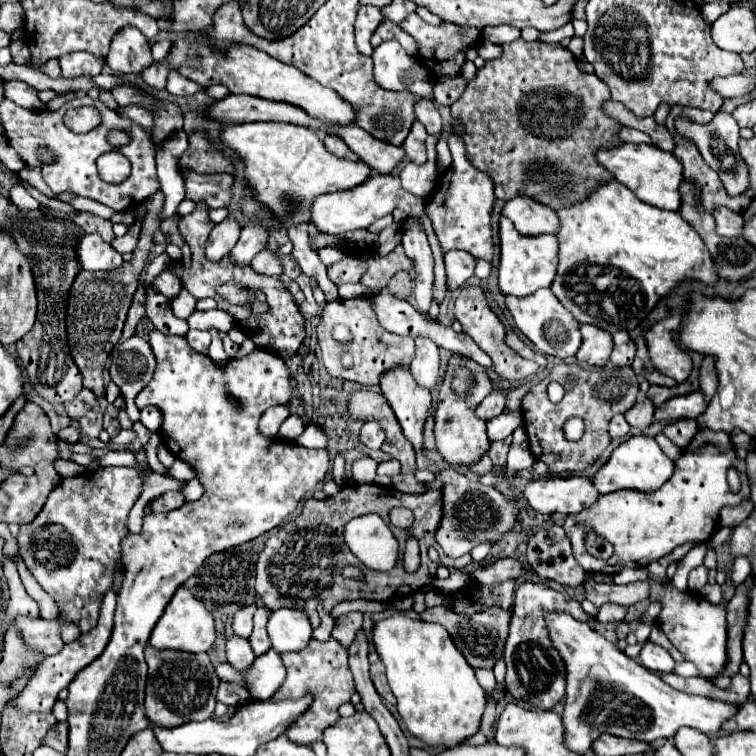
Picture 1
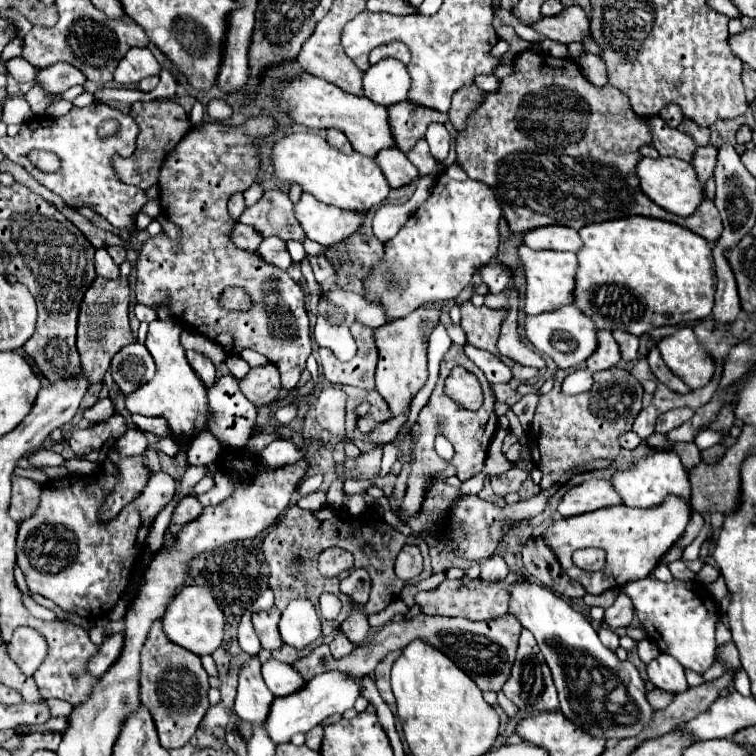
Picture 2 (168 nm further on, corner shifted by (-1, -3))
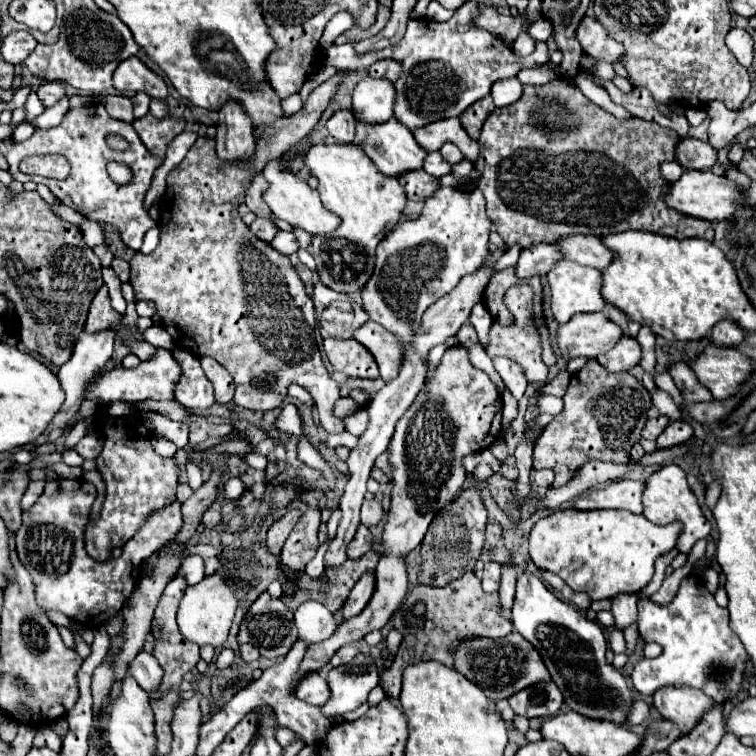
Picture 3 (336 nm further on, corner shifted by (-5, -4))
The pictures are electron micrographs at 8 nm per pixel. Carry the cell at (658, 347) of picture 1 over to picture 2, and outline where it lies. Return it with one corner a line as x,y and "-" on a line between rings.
689,325
677,333
663,337
657,343
665,365
691,389
703,387
713,375
713,361
705,349
699,347
697,337

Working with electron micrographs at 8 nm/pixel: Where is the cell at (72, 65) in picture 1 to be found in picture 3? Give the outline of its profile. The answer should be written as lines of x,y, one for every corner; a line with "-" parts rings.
45,82
45,84
41,84
41,86
37,88
37,96
39,96
41,104
43,104
45,108
49,108
49,106
53,106
61,96
65,96
65,90
63,90
63,86
61,86
59,82

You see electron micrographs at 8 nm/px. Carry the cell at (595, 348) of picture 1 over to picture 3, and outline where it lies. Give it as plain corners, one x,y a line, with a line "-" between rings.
623,336
619,344
607,354
597,356
597,362
609,372
625,372
641,362
641,346
635,338

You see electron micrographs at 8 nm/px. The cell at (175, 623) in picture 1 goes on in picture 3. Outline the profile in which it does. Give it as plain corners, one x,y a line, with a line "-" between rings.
213,572
213,574
205,576
199,584
187,586
185,596
181,598
181,604
179,604
177,624
179,624
181,634
187,640
191,640
199,646
211,644
213,648
219,648
219,646
223,646
223,642
229,636
229,628
231,628
235,610
237,610
237,598
227,584
227,576
223,572

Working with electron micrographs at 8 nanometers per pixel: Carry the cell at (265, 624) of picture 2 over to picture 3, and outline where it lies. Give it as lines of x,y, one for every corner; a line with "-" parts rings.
263,592
253,602
253,606
247,610
247,614
239,626
237,640
239,640
239,644
253,644
261,652
263,658
271,658
271,660
285,658
285,654
291,650
291,646
297,640
293,610
289,610
281,598
273,598
273,596
269,596
269,592

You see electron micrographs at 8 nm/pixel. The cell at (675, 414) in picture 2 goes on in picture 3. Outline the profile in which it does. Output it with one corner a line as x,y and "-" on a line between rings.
683,420
671,422
663,430
663,434
657,438
657,450
667,450
667,448
673,448
673,446
685,444
691,436
693,436
693,428
687,422
683,422

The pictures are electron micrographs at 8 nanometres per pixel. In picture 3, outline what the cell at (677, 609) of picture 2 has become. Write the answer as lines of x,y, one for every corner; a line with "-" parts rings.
695,576
683,578
675,600
667,606
639,600
639,632
647,642
663,646
661,656
655,660
639,660
635,664
631,680
633,688
643,696
653,696
667,686
691,686
725,704
741,690
747,672
747,652
729,626
729,610
717,606
703,580

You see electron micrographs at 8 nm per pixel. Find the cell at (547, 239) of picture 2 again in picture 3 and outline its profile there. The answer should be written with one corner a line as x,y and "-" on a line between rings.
565,236
557,244
563,250
563,256
567,260
573,260
597,270
607,268
607,264
611,264
611,258
613,258
613,252
607,250
607,246
603,246
601,238

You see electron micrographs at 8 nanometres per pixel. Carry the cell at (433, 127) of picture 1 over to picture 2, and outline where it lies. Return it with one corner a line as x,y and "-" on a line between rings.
429,125
427,127
427,133
425,133
425,139
431,147
431,153
437,161
445,161
447,153
449,153
449,133
445,129
445,125

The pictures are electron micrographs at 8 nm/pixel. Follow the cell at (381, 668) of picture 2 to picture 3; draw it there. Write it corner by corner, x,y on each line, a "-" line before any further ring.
467,572
463,578
451,582
445,588
431,588
431,586
415,586
407,598
399,604
399,608
393,614
393,626
399,628
399,624
409,624
407,620
397,618
437,618
427,628
429,632
421,638
415,646
401,646
399,654
395,656
395,662
389,670
383,672
381,684
387,688
389,698
399,698
401,692
401,676
403,670
411,664
425,662
425,660
439,660
441,664
453,668
453,652
457,650
459,642
465,638
503,638
507,636
513,626
509,620
501,618
501,604
497,594
485,594
481,588
481,580
475,578
473,572

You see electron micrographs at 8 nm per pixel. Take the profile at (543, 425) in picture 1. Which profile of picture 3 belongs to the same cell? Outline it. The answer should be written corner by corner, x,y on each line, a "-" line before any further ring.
589,360
573,374
563,400
563,412
545,426
533,452
535,470
551,468
555,472
553,488
565,486
589,460
615,464
629,462
629,452
633,444
641,440
641,430
651,408
651,394
639,380
629,372
607,372
597,360

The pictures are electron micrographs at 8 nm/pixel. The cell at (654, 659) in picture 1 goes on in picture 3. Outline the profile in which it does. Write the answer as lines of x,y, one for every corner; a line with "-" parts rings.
673,686
659,690
653,696
653,706
665,720
669,720
681,730
681,736
685,736
697,726
703,714
715,706
715,702
701,690

